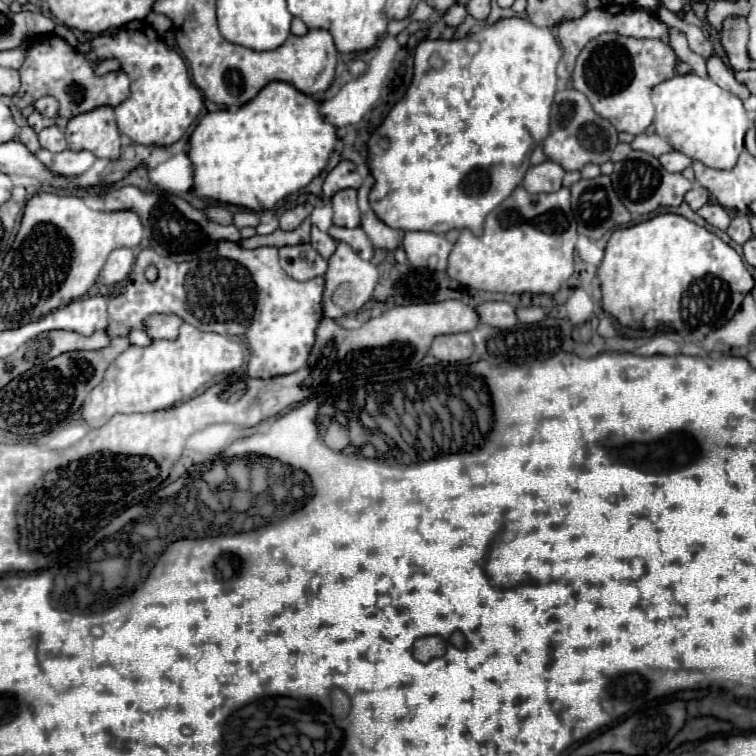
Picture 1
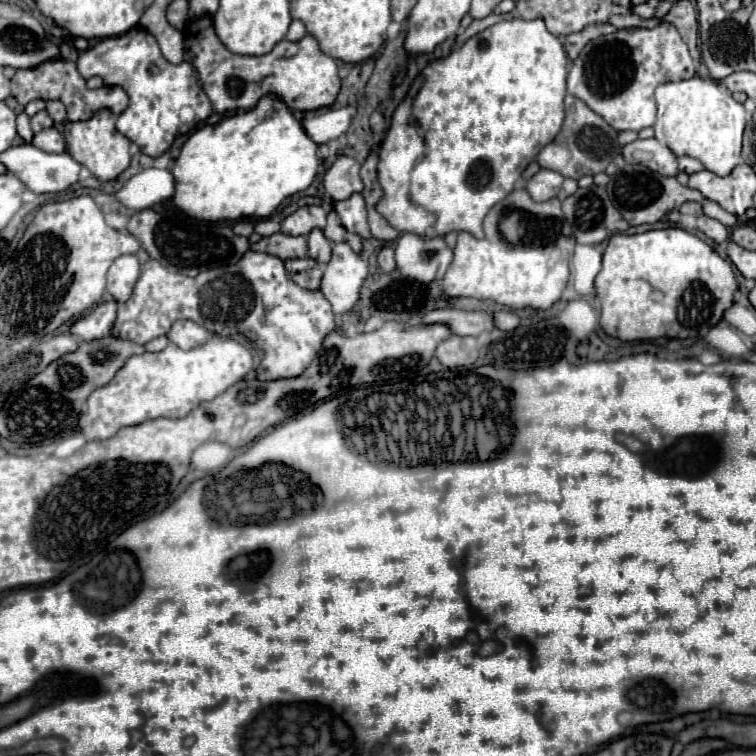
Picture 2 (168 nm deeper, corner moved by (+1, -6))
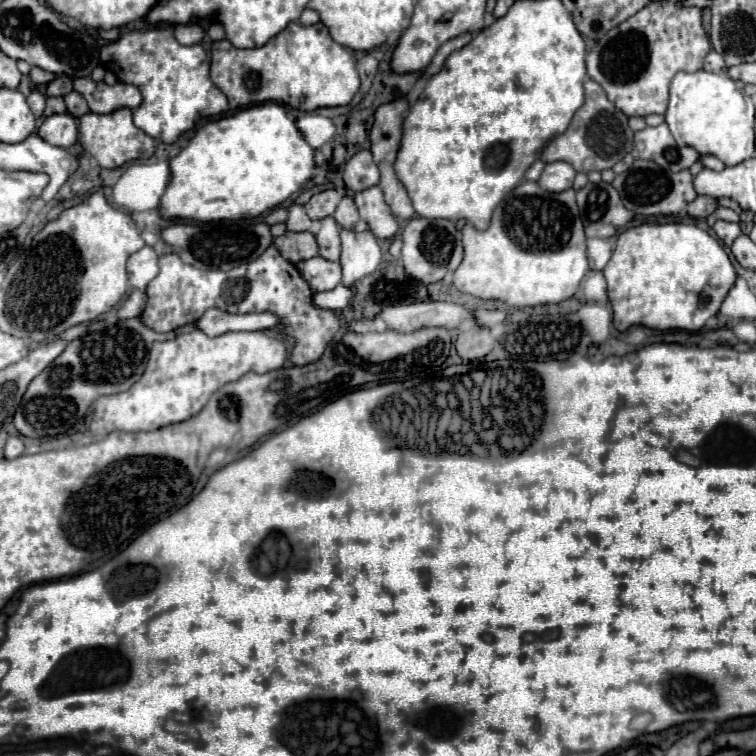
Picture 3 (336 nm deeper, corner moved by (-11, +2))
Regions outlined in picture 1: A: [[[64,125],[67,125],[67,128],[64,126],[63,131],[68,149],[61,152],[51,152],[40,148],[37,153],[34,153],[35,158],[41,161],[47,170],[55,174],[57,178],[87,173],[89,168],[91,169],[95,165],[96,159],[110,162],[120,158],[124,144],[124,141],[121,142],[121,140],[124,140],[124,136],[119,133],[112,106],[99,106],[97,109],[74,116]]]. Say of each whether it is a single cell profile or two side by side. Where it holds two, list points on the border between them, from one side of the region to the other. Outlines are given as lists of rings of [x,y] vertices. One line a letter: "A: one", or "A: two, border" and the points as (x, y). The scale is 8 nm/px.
A: two, border (68, 149), (87, 150), (96, 158)

